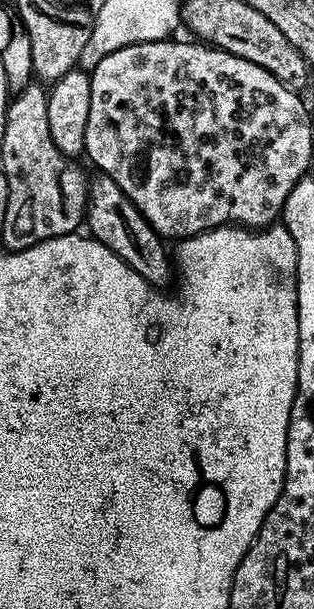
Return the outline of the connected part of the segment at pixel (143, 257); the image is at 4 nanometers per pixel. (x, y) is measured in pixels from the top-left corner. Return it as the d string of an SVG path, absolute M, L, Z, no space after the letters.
M98 173L89 183L89 205L85 207L84 225L89 226L88 233L96 242L111 248L119 260L123 260L147 284L154 288L172 287L175 282L173 278L173 268L169 264L169 258L165 255L166 243L161 235L149 227L149 221L135 208L135 204L111 180L103 173Z

